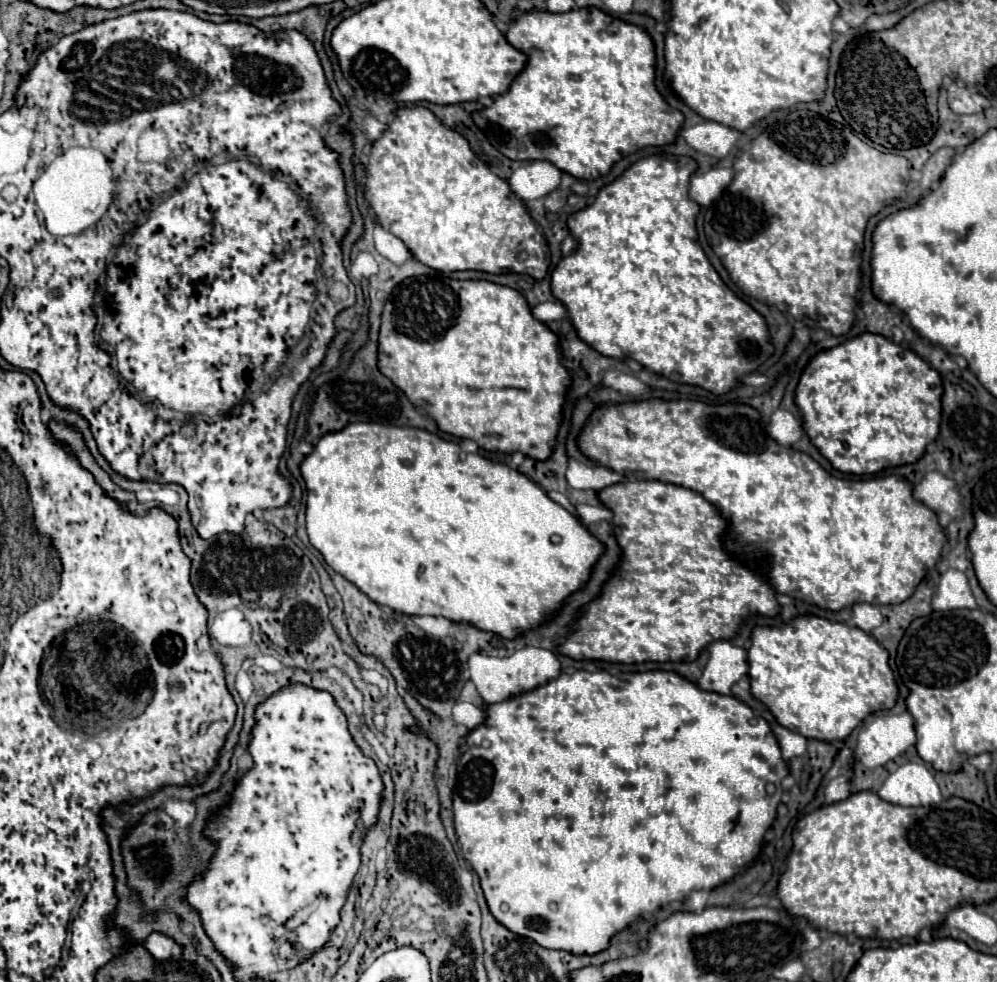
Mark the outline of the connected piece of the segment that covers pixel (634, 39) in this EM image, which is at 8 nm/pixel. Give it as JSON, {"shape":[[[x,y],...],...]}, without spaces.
{"shape":[[[589,6],[565,14],[521,14],[505,36],[511,46],[527,54],[529,62],[511,88],[497,96],[493,106],[477,112],[473,120],[507,158],[547,160],[579,180],[595,180],[607,176],[615,162],[643,146],[667,146],[675,142],[685,116],[679,110],[671,110],[655,88],[655,44],[645,28]]]}

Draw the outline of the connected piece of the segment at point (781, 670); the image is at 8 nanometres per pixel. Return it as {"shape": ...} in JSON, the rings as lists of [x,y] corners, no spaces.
{"shape":[[[799,616],[783,628],[755,628],[749,648],[751,692],[785,728],[811,740],[843,742],[871,712],[891,710],[897,702],[897,684],[889,668],[889,652],[867,632],[817,616]]]}

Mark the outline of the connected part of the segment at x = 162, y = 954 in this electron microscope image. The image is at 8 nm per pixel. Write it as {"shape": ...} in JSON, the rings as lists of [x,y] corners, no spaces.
{"shape":[[[151,934],[149,940],[145,942],[145,946],[159,960],[167,960],[171,956],[179,956],[179,946],[173,940],[169,940],[167,936],[161,936],[161,934]]]}

